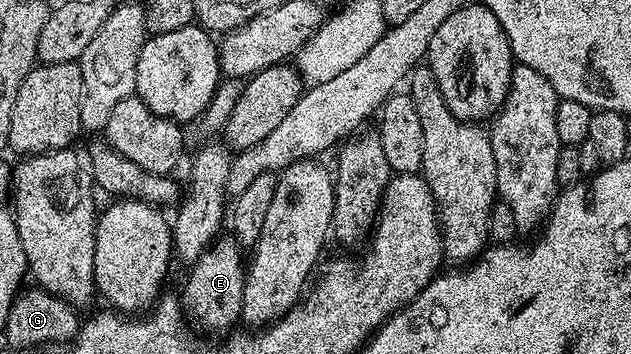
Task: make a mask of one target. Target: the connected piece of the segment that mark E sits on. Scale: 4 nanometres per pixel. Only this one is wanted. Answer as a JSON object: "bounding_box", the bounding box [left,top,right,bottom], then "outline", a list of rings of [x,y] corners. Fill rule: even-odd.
{"bounding_box":[180,235,246,335],"outline":[[[219,235],[203,251],[203,255],[192,262],[189,278],[185,281],[185,291],[180,292],[185,316],[198,330],[209,335],[225,335],[241,321],[243,307],[243,283],[246,262],[241,261],[243,250],[232,235]],[[233,325],[233,326],[232,326]],[[201,328],[201,329],[200,329]],[[209,332],[209,333],[208,333]]]}

